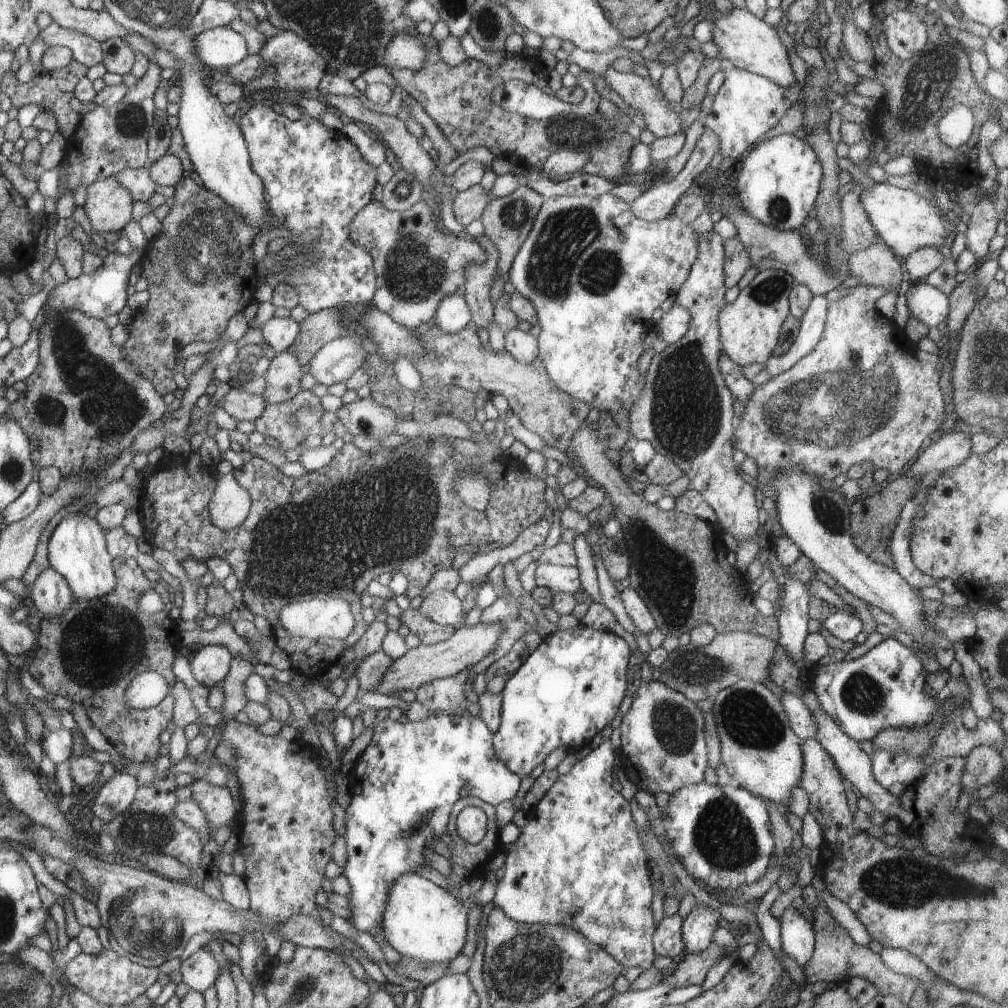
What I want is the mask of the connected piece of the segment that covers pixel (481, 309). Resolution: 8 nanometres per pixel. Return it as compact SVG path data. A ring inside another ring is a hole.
M492 244L490 258L483 263L467 266L466 282L464 283L464 297L471 312L471 319L477 328L490 327L495 322L495 310L490 302L490 289L497 274L499 252Z

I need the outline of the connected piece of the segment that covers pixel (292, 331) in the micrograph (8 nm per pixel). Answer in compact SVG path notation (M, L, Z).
M272 317L261 325L262 334L267 344L277 353L286 351L297 340L301 325L291 317Z

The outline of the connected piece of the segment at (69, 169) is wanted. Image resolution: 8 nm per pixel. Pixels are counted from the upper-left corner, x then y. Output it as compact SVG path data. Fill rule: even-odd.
M150 61L147 73L139 81L128 87L126 96L113 107L96 107L86 112L79 125L67 140L67 148L57 171L66 172L66 180L59 182L58 192L72 194L80 186L88 186L97 180L117 174L125 168L139 169L151 164L148 158L148 139L156 116L154 92L162 78L161 67L156 61Z

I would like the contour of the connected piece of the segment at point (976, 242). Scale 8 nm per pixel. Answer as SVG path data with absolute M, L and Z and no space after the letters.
M979 198L969 224L965 226L966 245L974 253L976 263L982 263L988 254L988 245L994 238L996 224L1004 214L997 212L988 198Z

